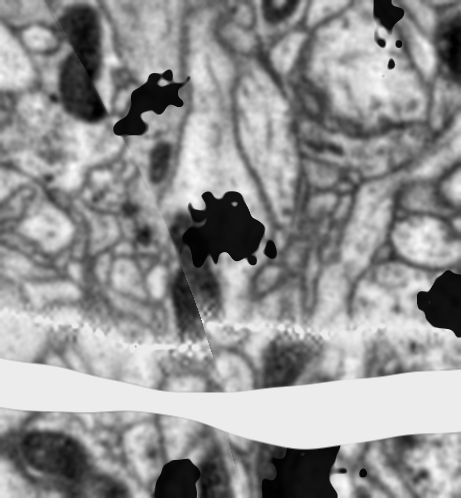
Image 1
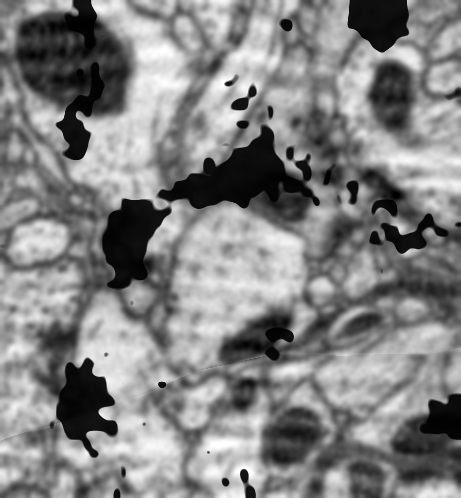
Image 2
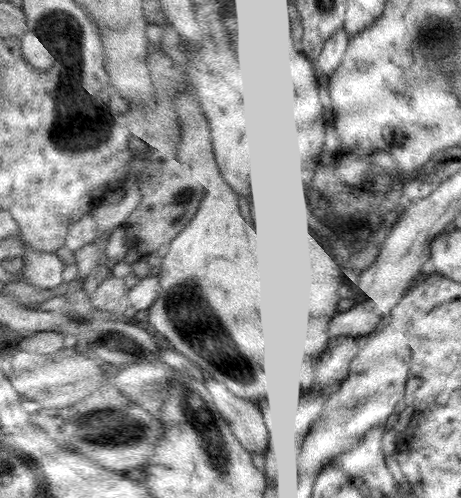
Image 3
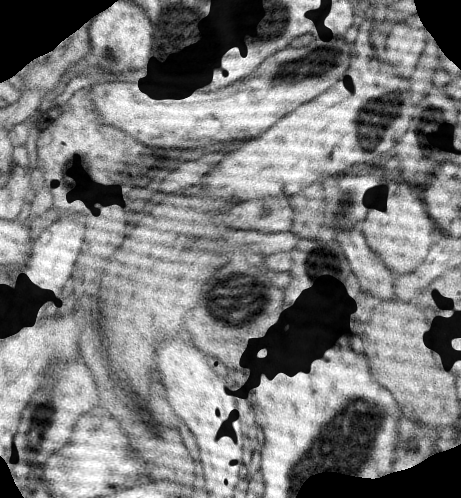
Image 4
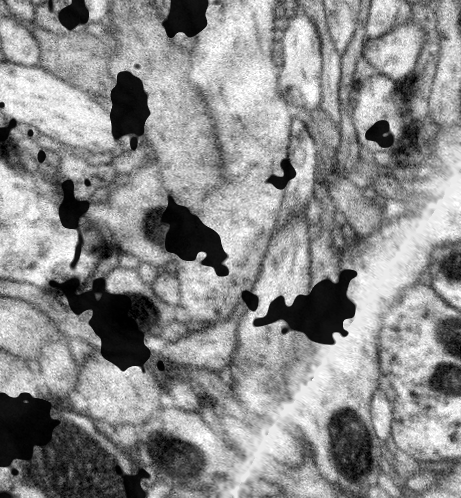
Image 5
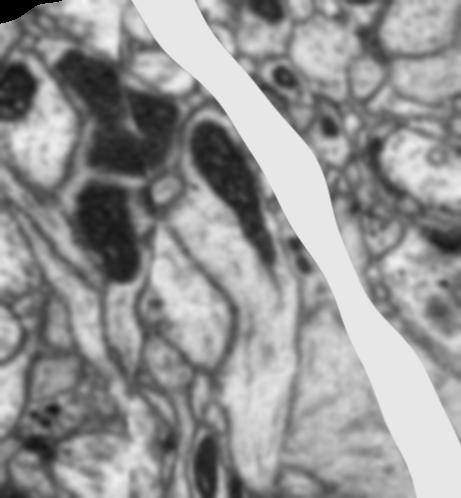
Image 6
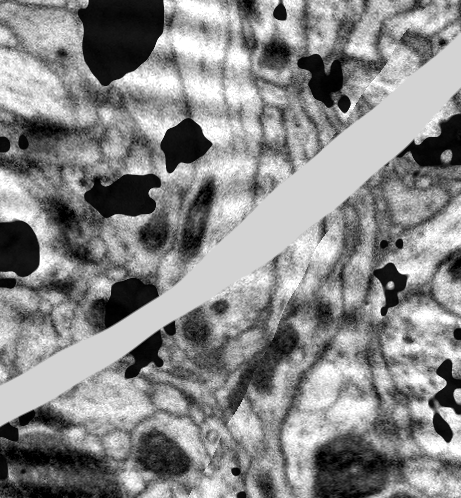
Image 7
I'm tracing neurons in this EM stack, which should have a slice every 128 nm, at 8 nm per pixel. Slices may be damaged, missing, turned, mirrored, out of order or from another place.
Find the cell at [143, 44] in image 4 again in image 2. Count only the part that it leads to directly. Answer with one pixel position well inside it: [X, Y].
[34, 242]

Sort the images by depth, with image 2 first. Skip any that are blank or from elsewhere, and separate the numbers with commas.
2, 3, 1, 6, 7, 5, 4

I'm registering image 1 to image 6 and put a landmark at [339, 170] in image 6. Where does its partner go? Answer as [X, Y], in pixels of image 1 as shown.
[127, 252]

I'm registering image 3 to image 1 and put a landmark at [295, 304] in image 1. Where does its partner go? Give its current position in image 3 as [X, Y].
[351, 349]

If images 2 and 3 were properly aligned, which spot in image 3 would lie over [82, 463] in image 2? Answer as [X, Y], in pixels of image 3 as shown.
[355, 474]

